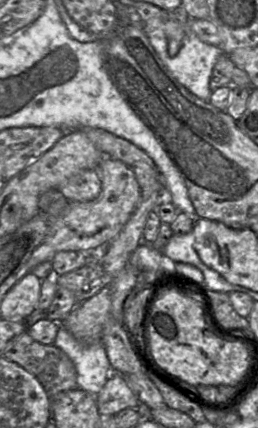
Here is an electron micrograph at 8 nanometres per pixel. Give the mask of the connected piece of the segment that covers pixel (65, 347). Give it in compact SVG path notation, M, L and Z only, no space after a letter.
M62 324L53 345L64 351L73 362L78 388L97 395L111 374L111 364L103 343L82 343Z

